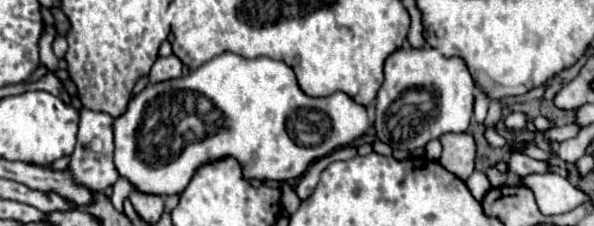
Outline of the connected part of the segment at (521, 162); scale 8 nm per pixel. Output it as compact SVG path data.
M511 150L507 154L505 162L509 166L509 172L515 172L519 176L525 176L525 174L531 174L531 172L547 172L549 170L549 164L539 162L539 160L533 160L533 158L525 156L519 150Z

